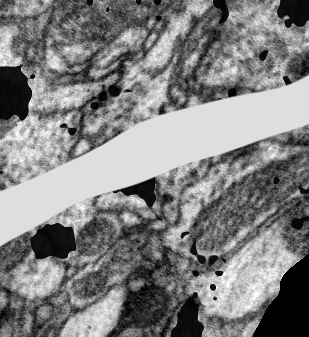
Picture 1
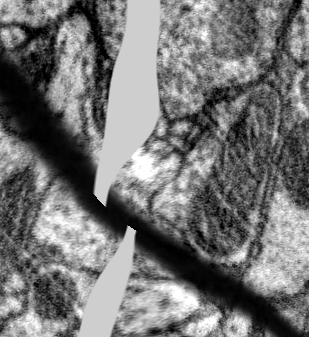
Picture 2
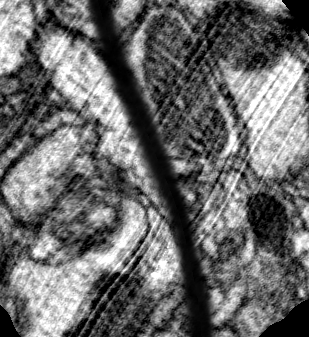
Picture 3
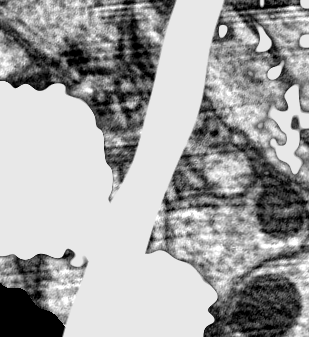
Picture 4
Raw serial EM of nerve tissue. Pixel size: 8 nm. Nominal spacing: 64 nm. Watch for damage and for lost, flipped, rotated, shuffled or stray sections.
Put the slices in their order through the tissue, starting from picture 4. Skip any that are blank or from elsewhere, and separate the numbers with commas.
4, 1, 2, 3

